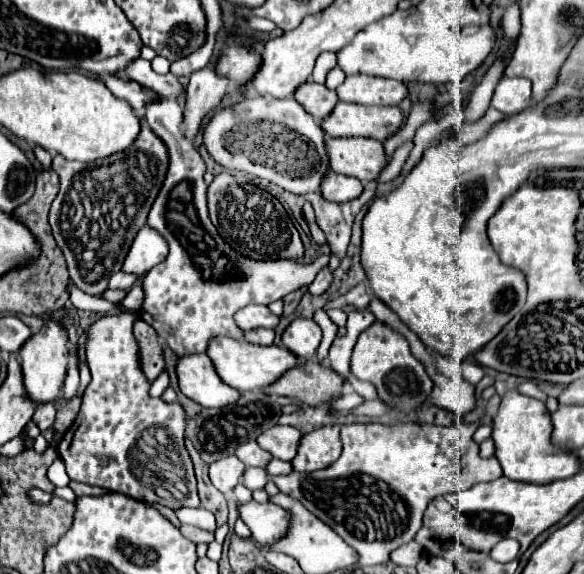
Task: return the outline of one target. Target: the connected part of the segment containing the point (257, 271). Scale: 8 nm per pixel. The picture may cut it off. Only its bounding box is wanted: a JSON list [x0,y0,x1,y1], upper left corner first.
[135,99,329,355]

